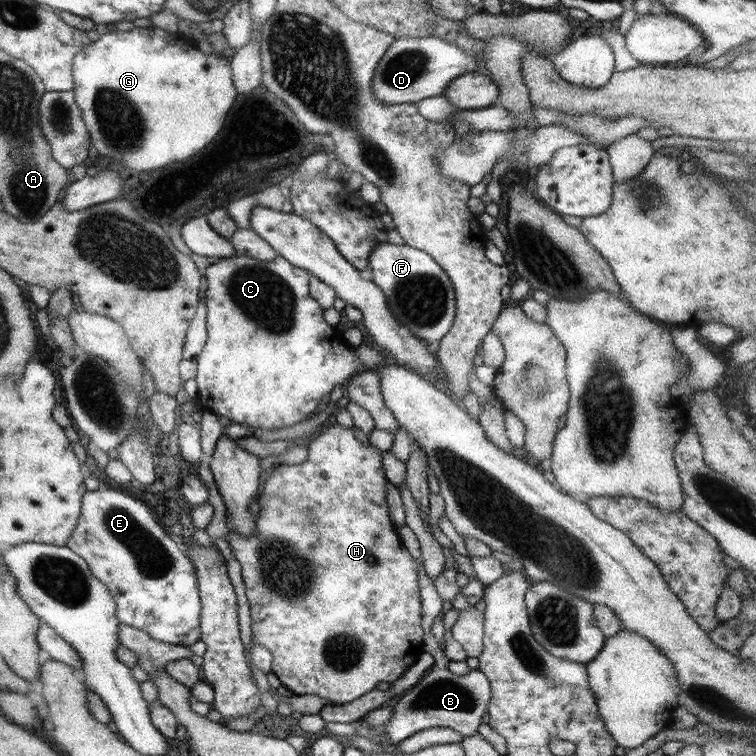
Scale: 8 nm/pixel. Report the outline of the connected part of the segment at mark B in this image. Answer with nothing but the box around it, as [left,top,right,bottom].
[353,658,491,745]

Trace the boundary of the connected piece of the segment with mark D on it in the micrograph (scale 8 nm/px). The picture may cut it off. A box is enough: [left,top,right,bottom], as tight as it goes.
[369,37,475,105]

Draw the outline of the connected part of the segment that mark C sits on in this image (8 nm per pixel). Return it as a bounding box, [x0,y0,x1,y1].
[193,255,380,431]

